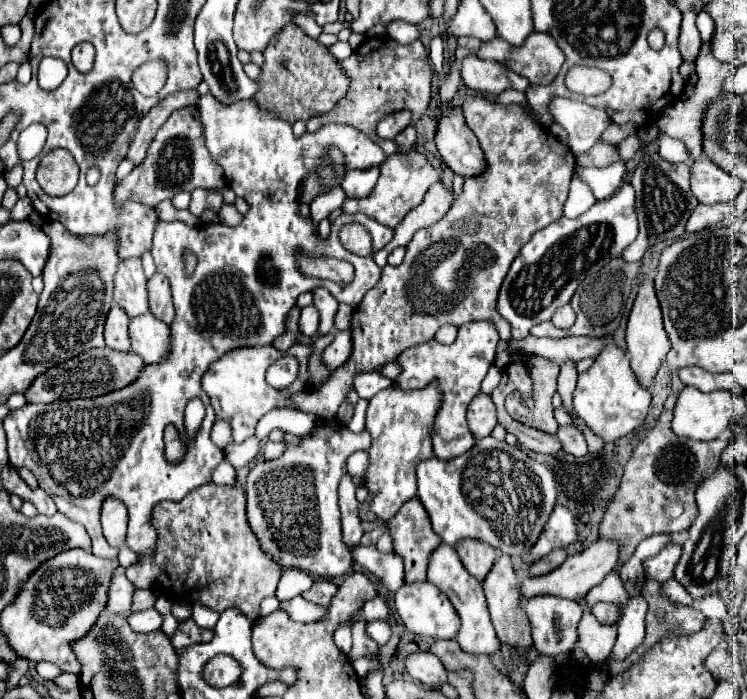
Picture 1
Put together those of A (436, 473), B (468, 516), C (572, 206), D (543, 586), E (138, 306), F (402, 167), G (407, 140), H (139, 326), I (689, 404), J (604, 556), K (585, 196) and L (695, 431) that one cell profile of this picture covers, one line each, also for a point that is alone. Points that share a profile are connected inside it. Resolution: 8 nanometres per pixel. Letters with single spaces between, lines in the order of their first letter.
A B
C K
D J
E
F
G
H
I L

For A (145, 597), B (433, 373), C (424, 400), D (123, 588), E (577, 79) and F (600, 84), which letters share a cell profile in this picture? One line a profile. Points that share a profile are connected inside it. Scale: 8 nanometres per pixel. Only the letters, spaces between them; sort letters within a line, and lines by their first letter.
A
B
C
D
E F

